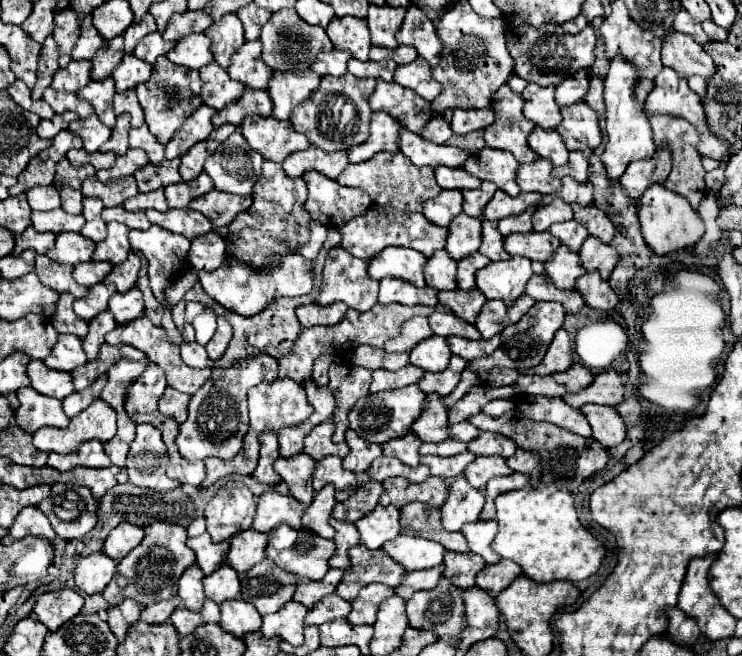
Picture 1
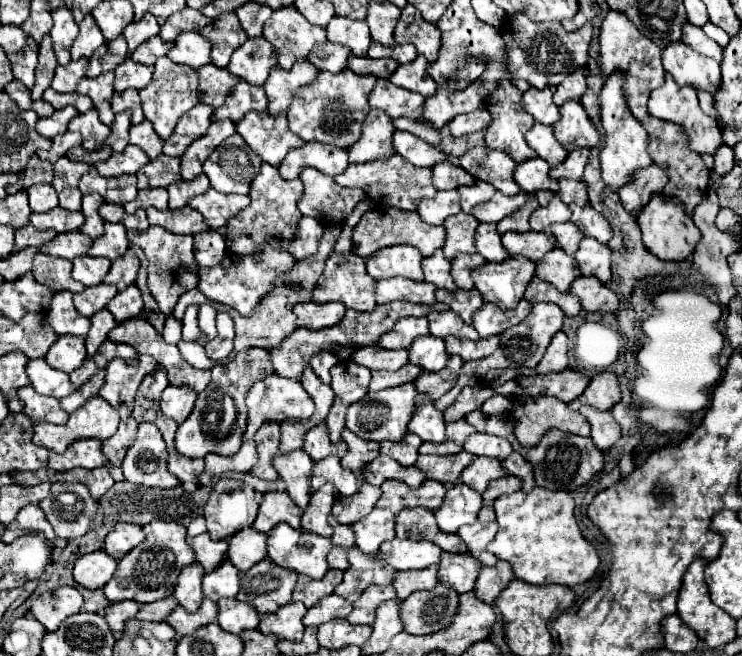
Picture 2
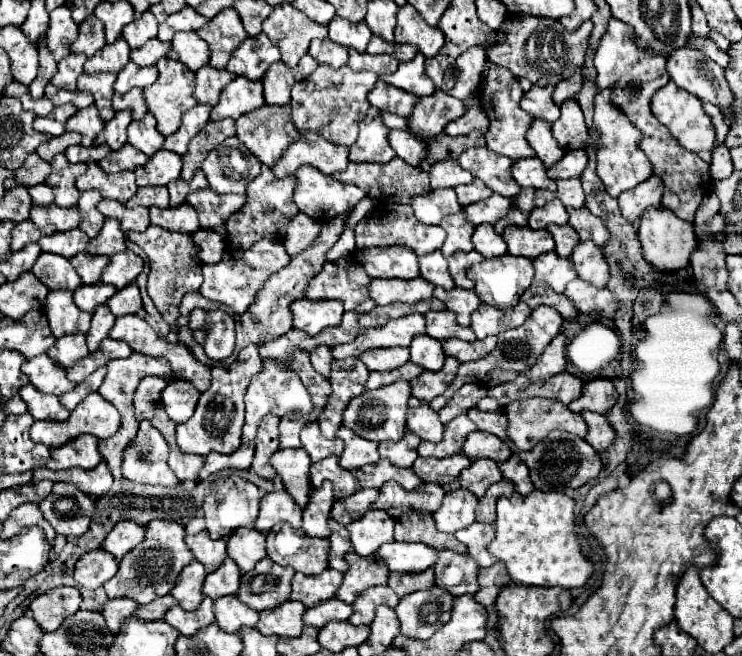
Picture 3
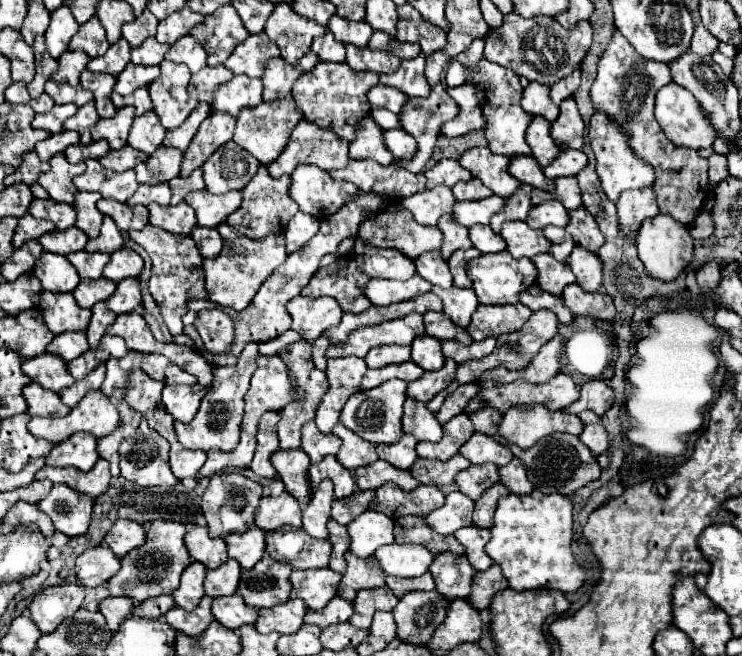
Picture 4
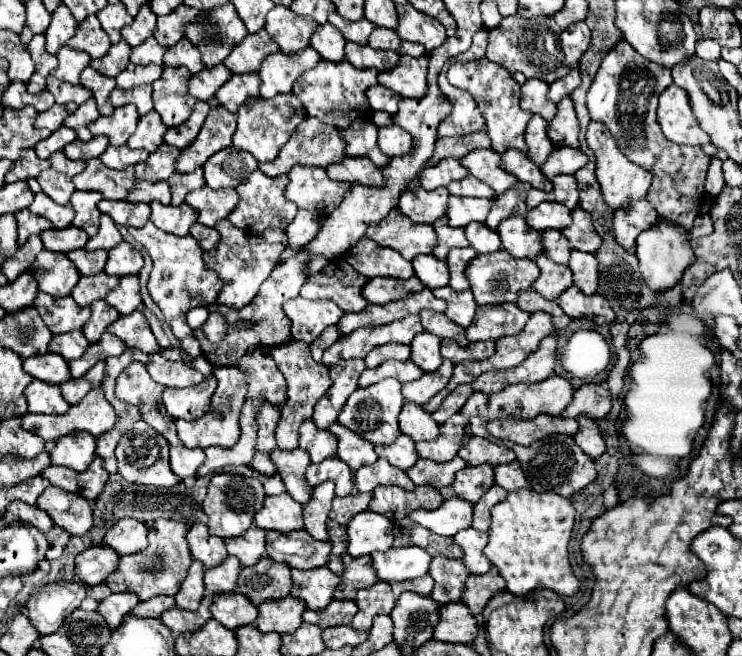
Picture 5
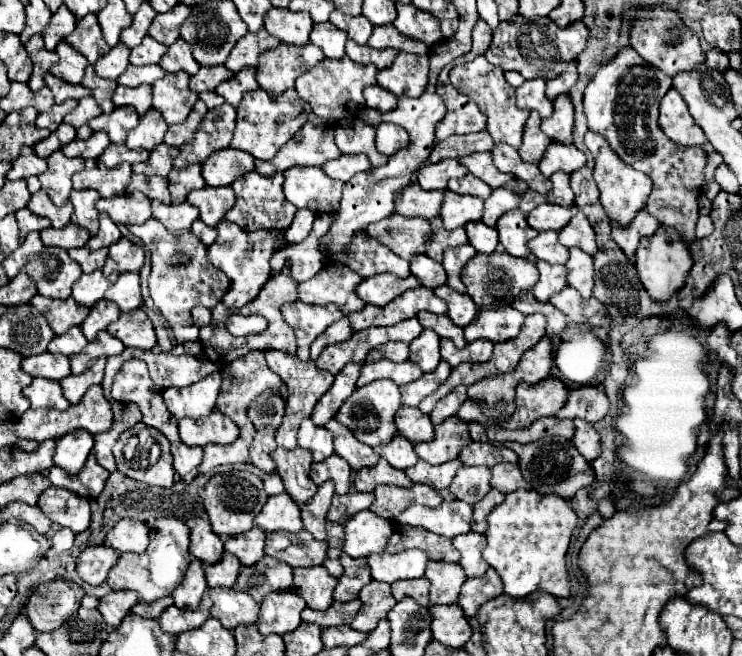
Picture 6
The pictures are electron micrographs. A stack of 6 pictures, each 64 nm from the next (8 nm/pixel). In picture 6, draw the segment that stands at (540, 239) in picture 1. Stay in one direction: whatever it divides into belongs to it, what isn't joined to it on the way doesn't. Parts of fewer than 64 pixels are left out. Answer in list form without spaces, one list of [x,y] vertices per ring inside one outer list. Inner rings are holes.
[[[514,208],[512,212],[504,212],[504,216],[500,216],[498,220],[496,230],[500,234],[502,248],[512,256],[528,256],[530,250],[526,244],[528,240],[538,236],[538,232],[528,226],[524,212],[518,208]]]

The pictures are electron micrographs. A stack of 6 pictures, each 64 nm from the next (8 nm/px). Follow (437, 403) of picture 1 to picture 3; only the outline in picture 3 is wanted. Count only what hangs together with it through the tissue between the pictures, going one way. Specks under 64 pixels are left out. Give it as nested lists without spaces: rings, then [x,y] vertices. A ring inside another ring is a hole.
[[[418,398],[408,400],[408,416],[406,416],[406,430],[420,436],[422,440],[440,442],[442,440],[442,422],[434,410],[426,402]]]

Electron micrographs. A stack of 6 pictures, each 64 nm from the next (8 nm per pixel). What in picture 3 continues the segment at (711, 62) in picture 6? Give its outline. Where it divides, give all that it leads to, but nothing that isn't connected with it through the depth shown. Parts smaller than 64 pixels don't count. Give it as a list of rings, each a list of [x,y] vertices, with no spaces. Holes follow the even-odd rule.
[[[698,4],[692,6],[692,30],[694,30],[696,38],[704,38],[704,40],[710,38],[710,28],[708,28],[708,24],[704,20],[704,12],[700,10]]]

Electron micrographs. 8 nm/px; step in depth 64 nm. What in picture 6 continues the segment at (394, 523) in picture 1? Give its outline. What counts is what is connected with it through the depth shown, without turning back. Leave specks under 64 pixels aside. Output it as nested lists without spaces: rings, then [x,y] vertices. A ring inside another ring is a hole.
[[[362,510],[346,522],[344,532],[342,550],[352,558],[362,558],[374,552],[384,552],[394,528],[388,520],[376,516],[374,512]]]

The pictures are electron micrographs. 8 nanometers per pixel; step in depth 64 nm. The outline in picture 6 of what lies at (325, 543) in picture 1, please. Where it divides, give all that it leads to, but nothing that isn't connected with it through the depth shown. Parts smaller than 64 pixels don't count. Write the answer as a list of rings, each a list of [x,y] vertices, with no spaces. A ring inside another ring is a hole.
[[[306,530],[292,532],[270,532],[266,538],[266,554],[274,556],[292,568],[320,566],[326,560],[326,542],[312,538]]]

